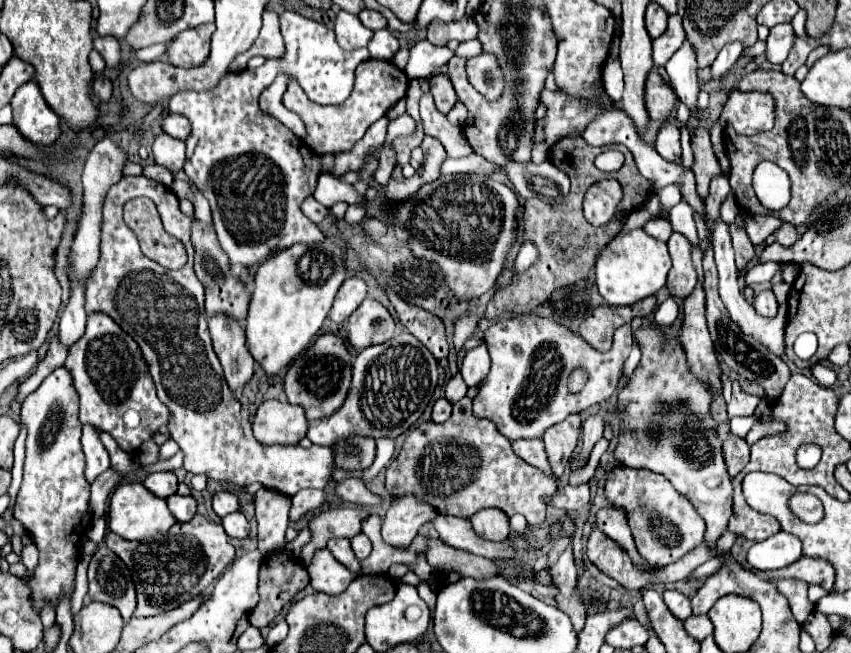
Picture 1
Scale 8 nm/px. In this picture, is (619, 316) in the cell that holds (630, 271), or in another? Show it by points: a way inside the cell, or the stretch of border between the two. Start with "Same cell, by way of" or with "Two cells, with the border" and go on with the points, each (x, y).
Two cells, with the border (605, 304), (616, 307), (632, 306), (633, 304), (639, 303), (641, 300), (647, 299), (649, 296), (655, 295)

